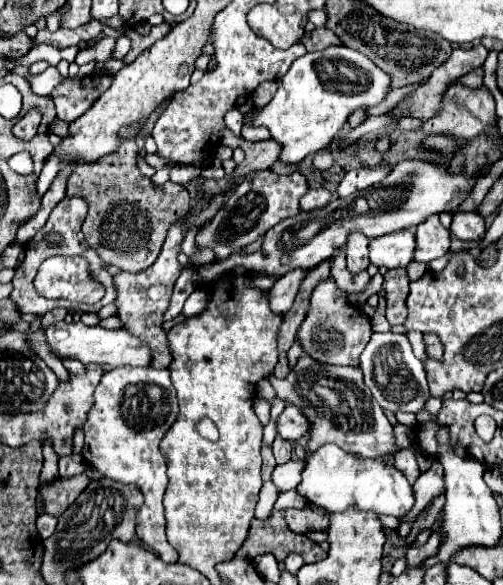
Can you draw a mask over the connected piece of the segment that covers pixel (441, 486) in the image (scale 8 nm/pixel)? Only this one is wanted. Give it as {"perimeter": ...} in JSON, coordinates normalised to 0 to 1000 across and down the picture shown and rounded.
{"perimeter":[[[865,786],[861,797],[829,817],[829,824],[821,827],[821,841],[825,841],[825,862],[821,862],[821,872],[805,885],[809,892],[821,889],[861,851],[885,841],[885,810],[873,786]]]}

